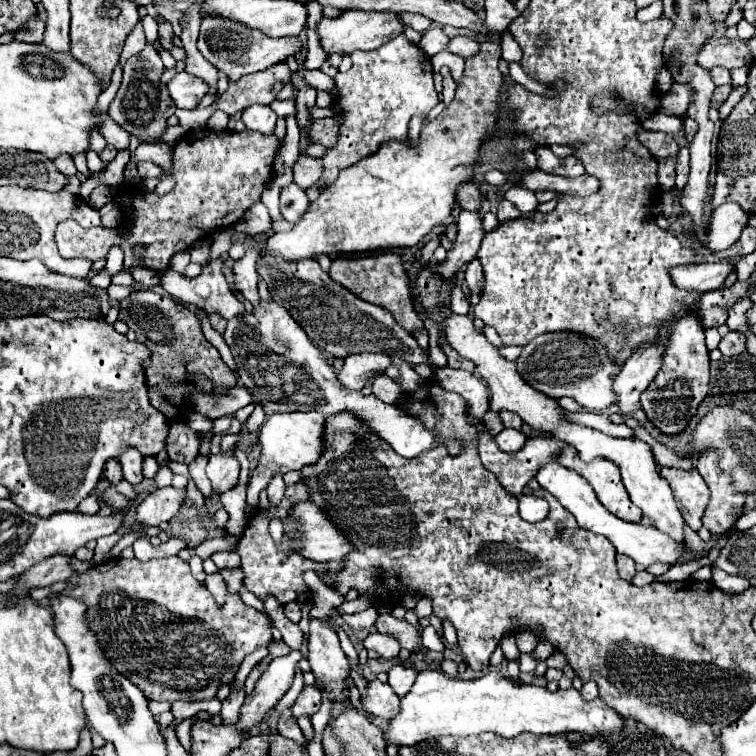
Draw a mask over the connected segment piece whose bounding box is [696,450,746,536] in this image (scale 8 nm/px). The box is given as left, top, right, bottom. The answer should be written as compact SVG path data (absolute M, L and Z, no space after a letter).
M706 450L696 462L700 476L706 480L712 492L708 510L704 514L704 528L708 528L716 536L728 532L734 526L736 522L734 510L742 508L746 498L742 492L734 488L732 476L724 470L720 472L718 460L720 460L720 454L716 450Z

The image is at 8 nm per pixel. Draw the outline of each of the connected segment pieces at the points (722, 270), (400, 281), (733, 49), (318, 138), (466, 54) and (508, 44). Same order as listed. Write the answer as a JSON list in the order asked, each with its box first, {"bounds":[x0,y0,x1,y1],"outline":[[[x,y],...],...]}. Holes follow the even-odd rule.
[{"bounds":[670,262,734,292],"outline":[[[714,262],[714,264],[688,264],[674,266],[670,270],[670,278],[680,290],[698,290],[708,292],[722,286],[726,276],[734,270],[732,264]]]},{"bounds":[330,252,422,332],"outline":[[[394,252],[374,254],[366,258],[336,258],[330,266],[330,276],[340,282],[344,288],[348,288],[352,294],[356,294],[362,300],[368,300],[372,304],[380,304],[386,310],[392,312],[392,316],[408,330],[414,332],[416,328],[422,328],[422,320],[414,312],[412,298],[410,298],[410,282],[408,274],[404,270],[404,262]]]},{"bounds":[698,38,754,68],"outline":[[[710,38],[706,40],[704,48],[698,54],[698,64],[704,68],[724,66],[724,68],[738,68],[750,66],[754,58],[750,56],[746,40],[730,40],[730,38]],[[750,58],[750,60],[748,60]]]},{"bounds":[310,116,340,148],"outline":[[[340,116],[334,118],[316,118],[310,128],[310,138],[316,144],[322,144],[326,148],[334,148],[340,136]]]},{"bounds":[448,36,480,58],"outline":[[[456,36],[450,40],[448,50],[462,56],[462,58],[472,58],[474,54],[480,52],[480,42],[476,38],[470,38],[470,36]]]},{"bounds":[500,32,522,62],"outline":[[[504,32],[500,44],[502,44],[502,58],[504,58],[506,62],[520,62],[522,50],[520,50],[518,42],[510,36],[510,32]]]}]

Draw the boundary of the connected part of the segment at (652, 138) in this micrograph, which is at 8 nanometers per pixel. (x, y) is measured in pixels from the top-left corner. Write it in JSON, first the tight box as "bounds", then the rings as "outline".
{"bounds":[638,130,678,160],"outline":[[[640,130],[638,132],[638,142],[650,150],[650,154],[658,160],[662,158],[672,158],[678,154],[678,144],[672,134],[664,132],[652,132],[652,130]]]}

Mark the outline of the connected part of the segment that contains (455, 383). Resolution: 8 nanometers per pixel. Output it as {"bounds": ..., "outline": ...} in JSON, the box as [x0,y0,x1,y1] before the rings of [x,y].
{"bounds":[432,366,488,420],"outline":[[[450,366],[436,368],[432,372],[432,378],[436,384],[440,384],[440,388],[462,396],[472,416],[480,420],[484,418],[484,414],[488,412],[488,388],[480,378],[464,370],[454,370]]]}

